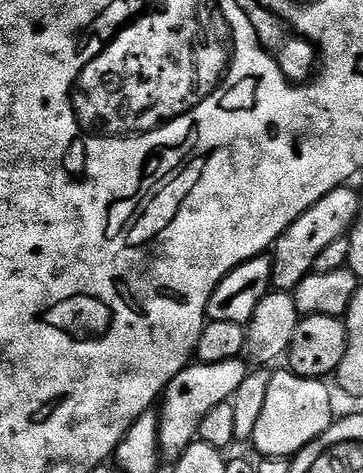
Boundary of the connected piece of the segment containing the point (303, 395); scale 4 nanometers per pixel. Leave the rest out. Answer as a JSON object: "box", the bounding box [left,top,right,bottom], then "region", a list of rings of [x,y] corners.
{"box":[251,370,333,457],"region":[[[284,370],[270,377],[268,394],[261,416],[251,440],[260,457],[294,457],[311,440],[316,440],[333,422],[331,416],[331,392],[322,379],[313,376],[298,376],[295,372]]]}

